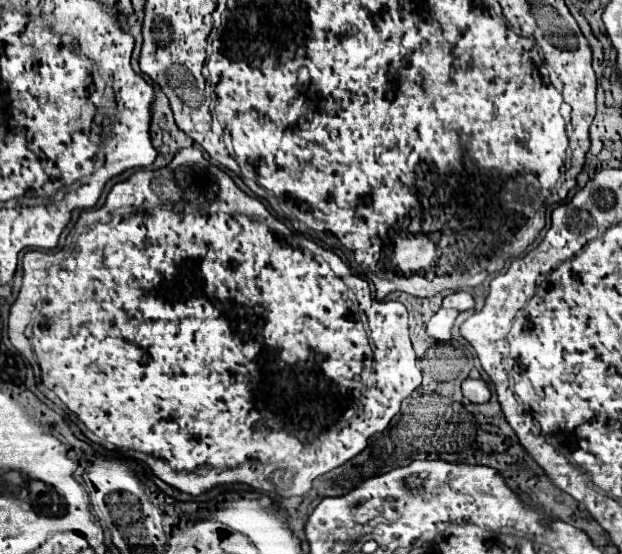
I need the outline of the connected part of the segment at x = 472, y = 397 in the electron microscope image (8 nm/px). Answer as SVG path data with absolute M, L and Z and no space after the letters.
M466 378L462 382L462 392L464 392L464 398L468 398L474 404L482 404L490 400L490 388L482 378Z

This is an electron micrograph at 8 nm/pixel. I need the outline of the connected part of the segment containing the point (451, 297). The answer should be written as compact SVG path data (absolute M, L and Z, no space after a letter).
M454 292L448 294L442 302L444 308L456 308L456 310L470 310L474 308L474 298L470 292Z

